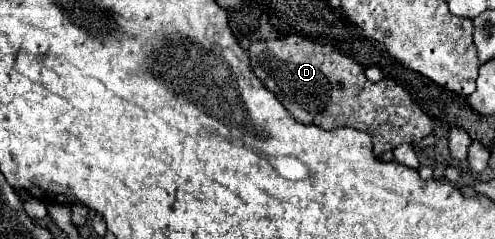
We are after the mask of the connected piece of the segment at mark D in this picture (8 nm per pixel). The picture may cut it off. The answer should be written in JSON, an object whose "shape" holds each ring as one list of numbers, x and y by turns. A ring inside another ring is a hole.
{"shape":[[289,33,285,39,261,39,251,43,249,57,253,73,277,95,297,121,315,123,323,129,353,127,367,131,377,157,401,143,419,141,433,131,433,121,417,107,405,87,397,85,393,79,371,83,363,67,331,43,323,45,299,33]]}

